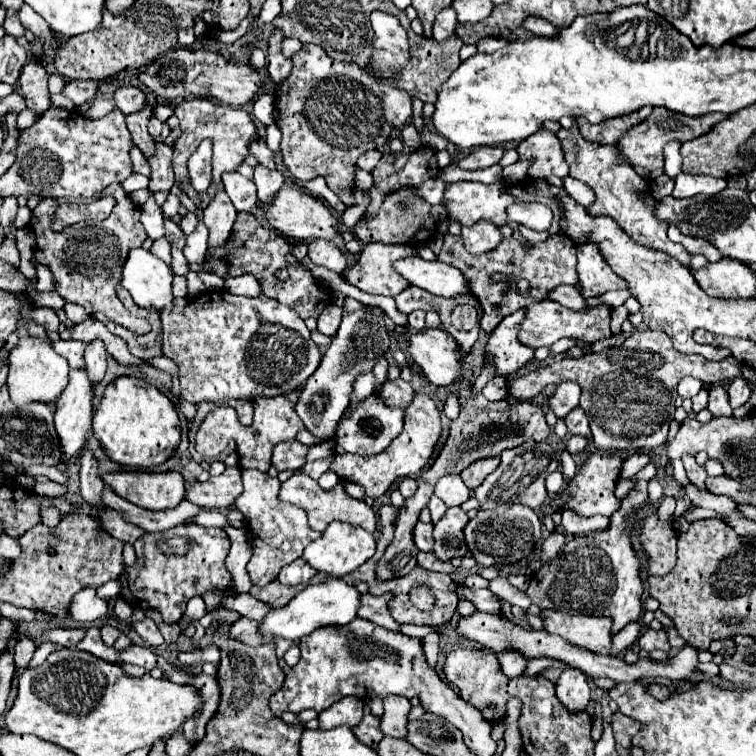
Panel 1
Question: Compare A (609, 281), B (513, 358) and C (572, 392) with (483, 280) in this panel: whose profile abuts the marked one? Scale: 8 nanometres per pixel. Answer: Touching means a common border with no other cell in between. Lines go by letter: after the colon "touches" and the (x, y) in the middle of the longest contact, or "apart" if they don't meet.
A: touches (575, 263)
B: touches (506, 316)
C: apart

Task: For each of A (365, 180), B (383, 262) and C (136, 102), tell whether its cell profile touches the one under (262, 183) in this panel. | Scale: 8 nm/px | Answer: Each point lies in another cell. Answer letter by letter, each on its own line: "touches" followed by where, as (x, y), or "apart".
A: apart
B: apart
C: apart

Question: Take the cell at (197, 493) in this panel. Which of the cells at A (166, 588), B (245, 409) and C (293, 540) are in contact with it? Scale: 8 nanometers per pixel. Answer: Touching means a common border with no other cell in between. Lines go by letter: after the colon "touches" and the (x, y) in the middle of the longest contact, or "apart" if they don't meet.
A: apart
B: apart
C: touches (242, 487)

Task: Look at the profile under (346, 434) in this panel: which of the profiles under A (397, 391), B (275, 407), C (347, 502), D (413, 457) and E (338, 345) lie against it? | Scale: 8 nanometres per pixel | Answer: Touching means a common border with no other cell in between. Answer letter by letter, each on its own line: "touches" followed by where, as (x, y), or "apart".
A: touches (389, 404)
B: apart
C: apart
D: touches (388, 445)
E: touches (341, 418)

